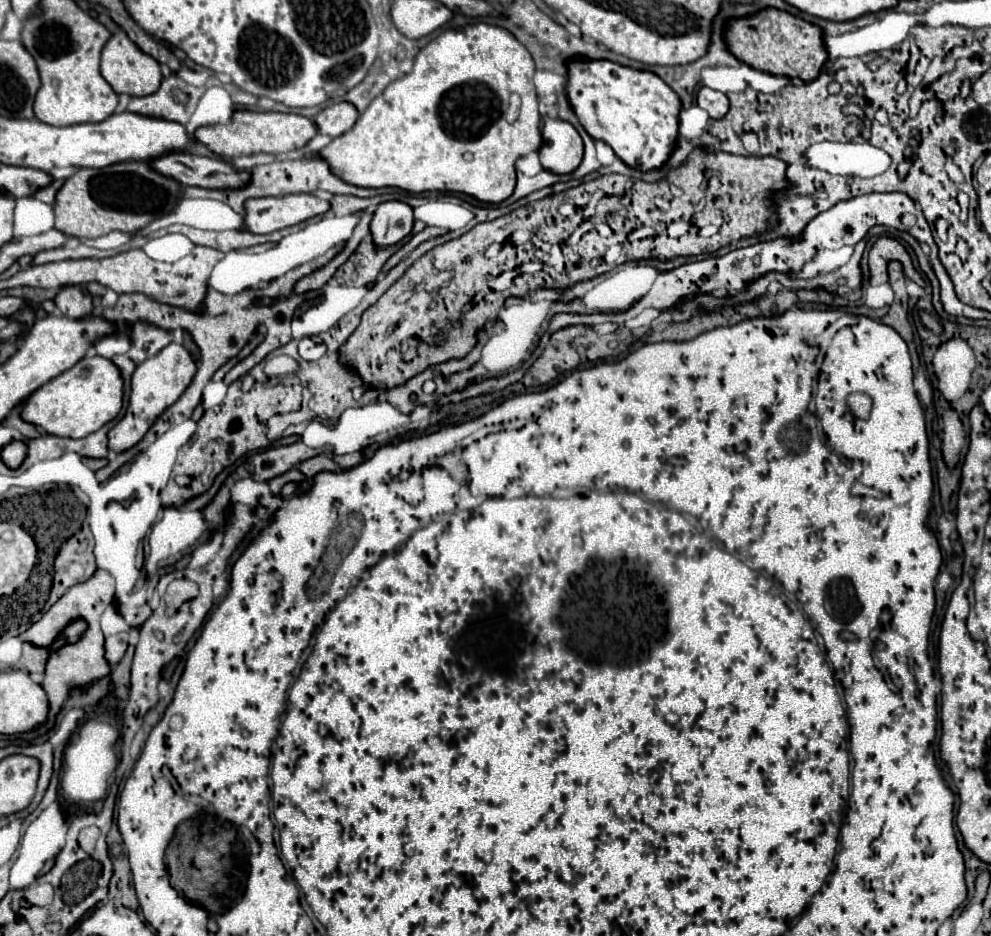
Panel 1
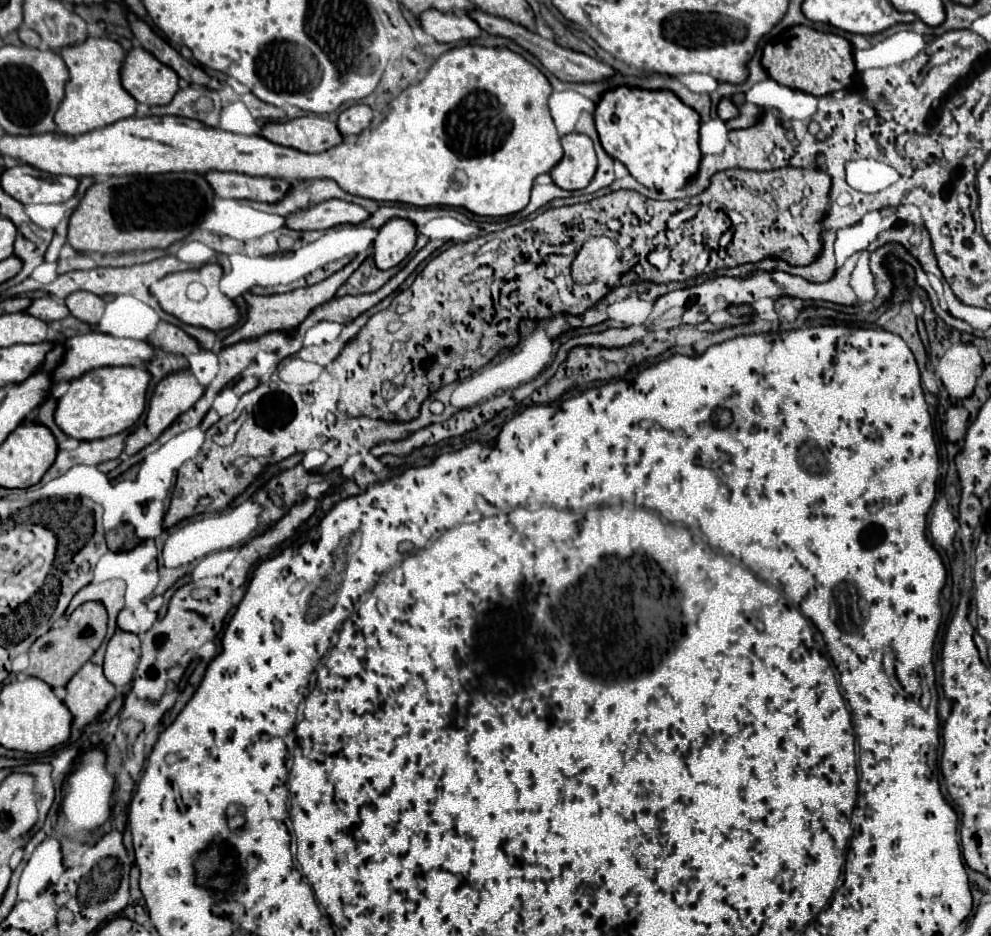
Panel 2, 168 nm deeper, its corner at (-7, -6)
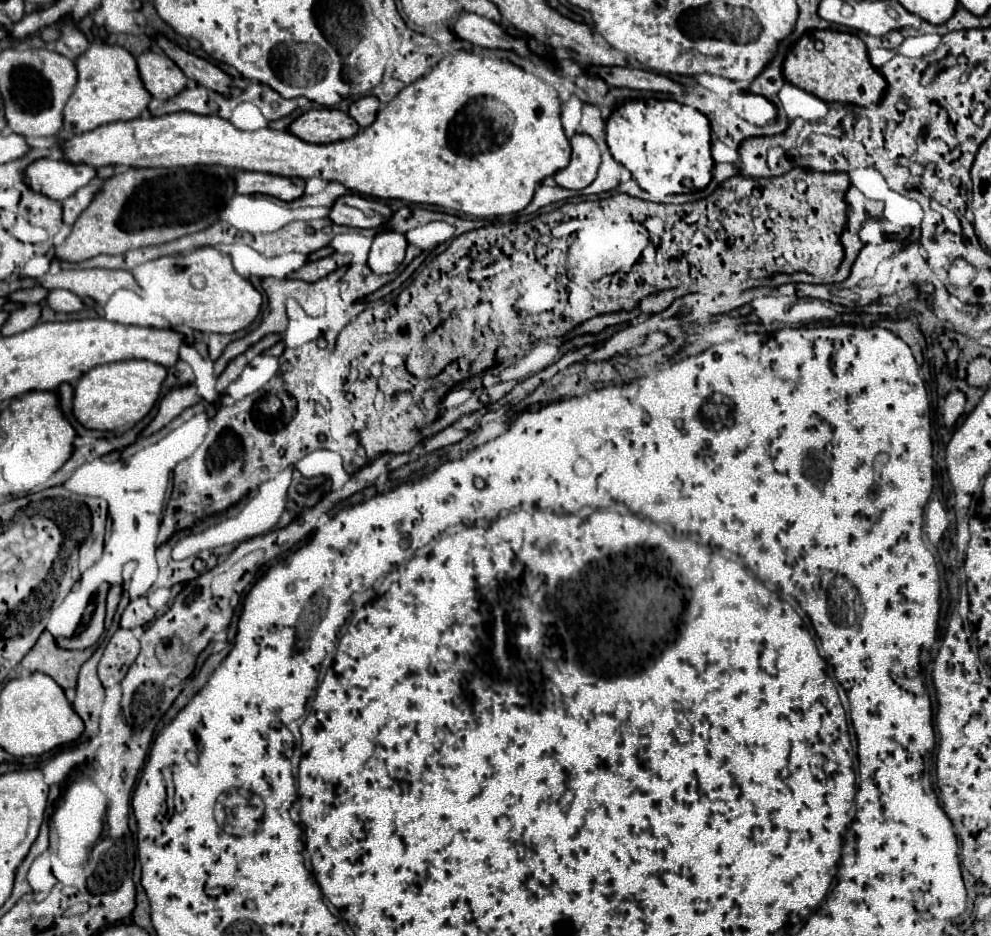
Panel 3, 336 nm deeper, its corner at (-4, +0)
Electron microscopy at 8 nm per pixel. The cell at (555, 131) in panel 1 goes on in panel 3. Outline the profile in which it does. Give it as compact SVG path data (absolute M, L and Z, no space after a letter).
M575 134L575 138L571 138L569 142L571 142L571 160L563 170L555 172L553 178L561 188L583 190L597 176L597 168L601 164L599 148L595 140L587 134Z

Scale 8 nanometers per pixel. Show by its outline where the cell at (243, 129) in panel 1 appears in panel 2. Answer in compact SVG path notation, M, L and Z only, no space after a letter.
M302 116L284 124L266 124L262 128L262 136L276 144L296 148L308 154L324 152L344 140L338 130L338 124L320 116Z

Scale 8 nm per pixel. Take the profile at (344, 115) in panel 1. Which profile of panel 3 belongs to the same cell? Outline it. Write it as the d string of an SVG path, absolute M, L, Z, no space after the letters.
M363 96L363 98L359 98L357 102L353 102L353 104L349 106L349 116L351 116L361 128L365 128L365 126L369 126L369 124L375 120L377 108L379 108L379 100L377 100L375 96Z

